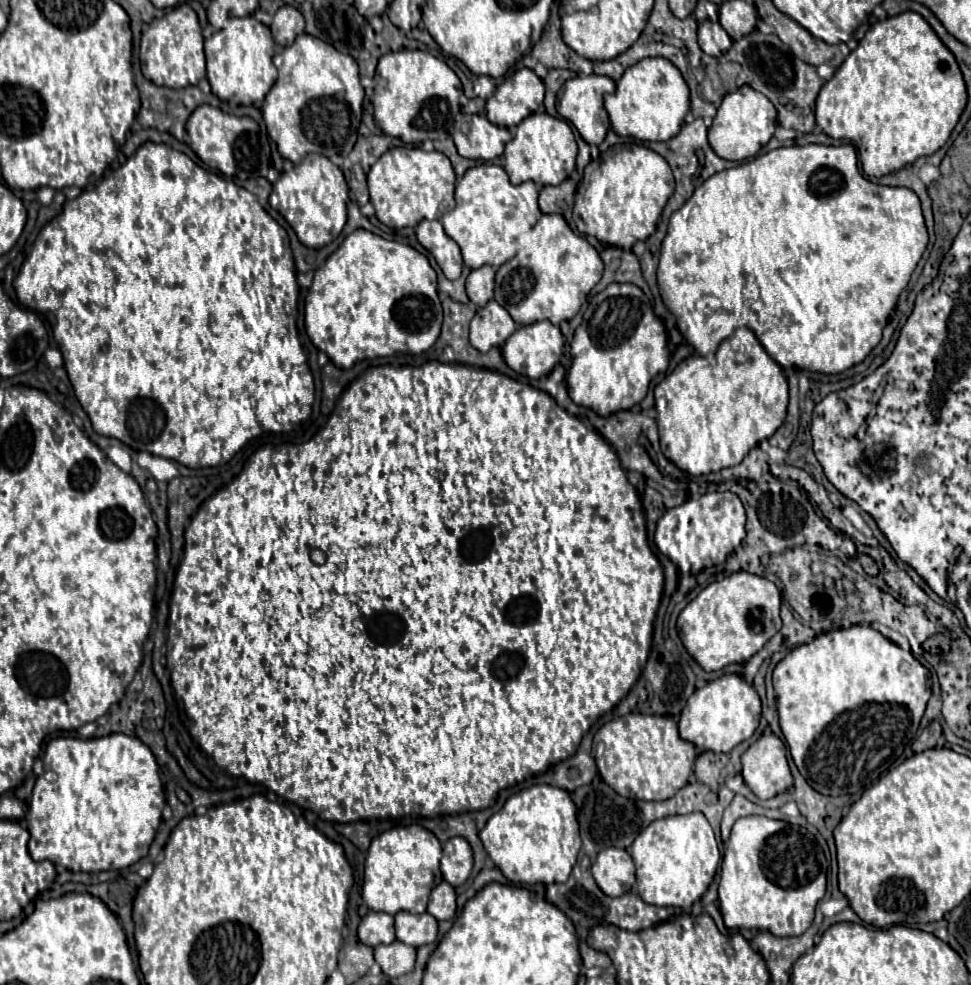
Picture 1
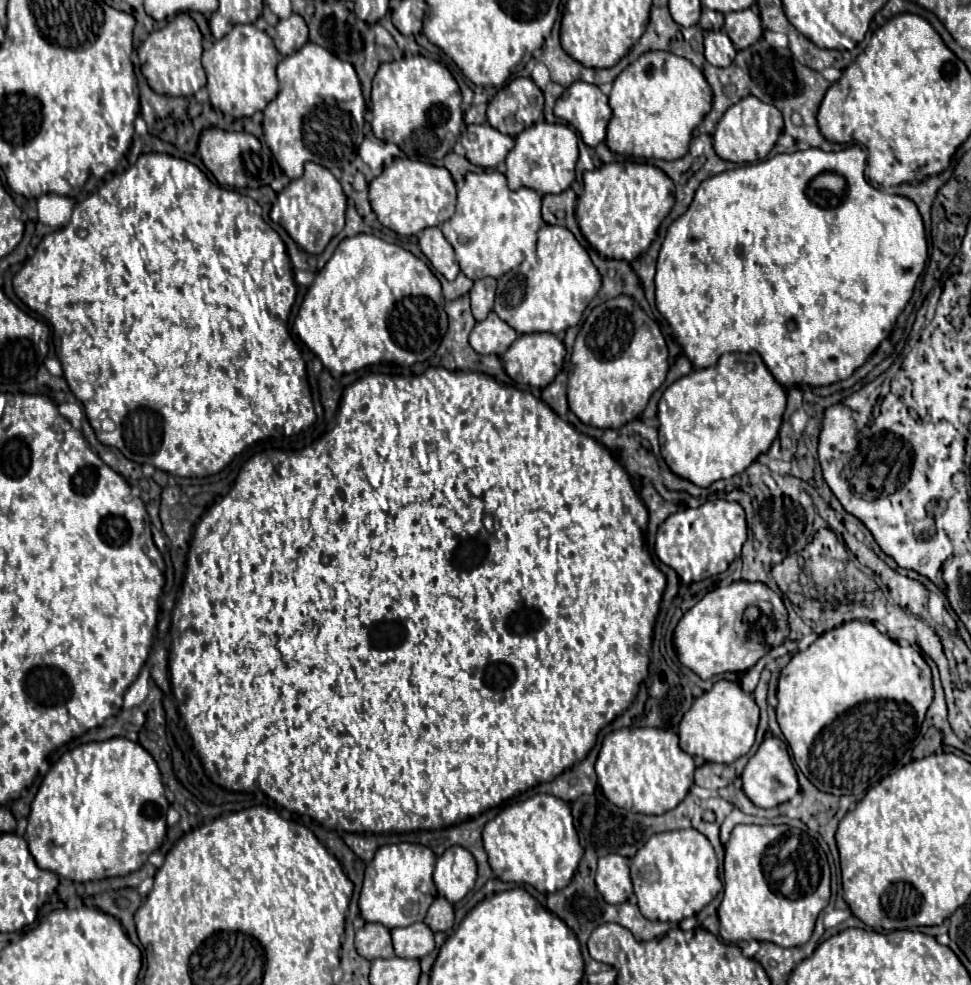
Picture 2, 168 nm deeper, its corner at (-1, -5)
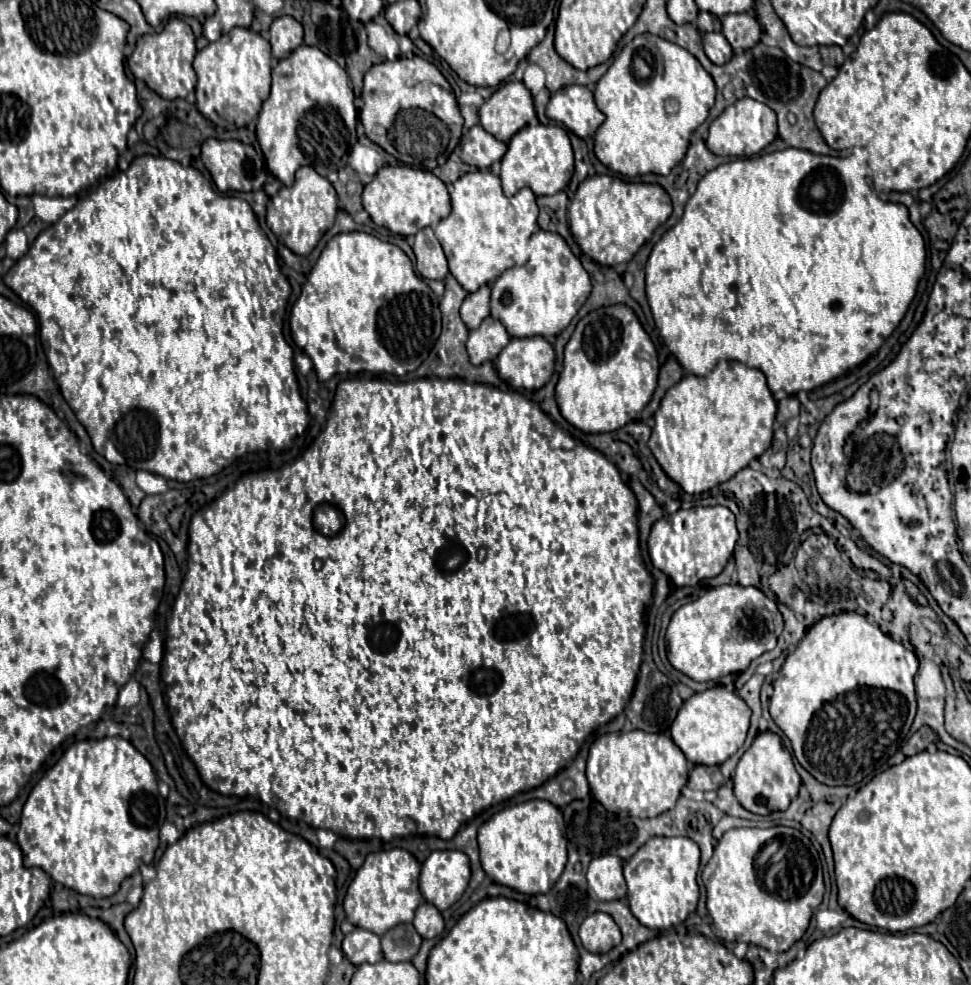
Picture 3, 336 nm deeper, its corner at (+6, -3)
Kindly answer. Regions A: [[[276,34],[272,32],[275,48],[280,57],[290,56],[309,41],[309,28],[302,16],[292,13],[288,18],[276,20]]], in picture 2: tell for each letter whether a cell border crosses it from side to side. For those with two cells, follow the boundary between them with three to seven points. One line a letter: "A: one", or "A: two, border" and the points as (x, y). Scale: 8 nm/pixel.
A: one

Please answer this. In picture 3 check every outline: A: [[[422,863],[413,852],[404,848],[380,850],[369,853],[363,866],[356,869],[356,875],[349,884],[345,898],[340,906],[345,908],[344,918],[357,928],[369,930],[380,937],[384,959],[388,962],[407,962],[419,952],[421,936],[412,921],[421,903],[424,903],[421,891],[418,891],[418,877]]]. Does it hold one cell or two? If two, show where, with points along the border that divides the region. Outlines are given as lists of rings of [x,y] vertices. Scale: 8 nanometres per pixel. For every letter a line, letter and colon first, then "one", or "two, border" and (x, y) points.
A: two, border (411, 922), (398, 923), (390, 927), (380, 937)

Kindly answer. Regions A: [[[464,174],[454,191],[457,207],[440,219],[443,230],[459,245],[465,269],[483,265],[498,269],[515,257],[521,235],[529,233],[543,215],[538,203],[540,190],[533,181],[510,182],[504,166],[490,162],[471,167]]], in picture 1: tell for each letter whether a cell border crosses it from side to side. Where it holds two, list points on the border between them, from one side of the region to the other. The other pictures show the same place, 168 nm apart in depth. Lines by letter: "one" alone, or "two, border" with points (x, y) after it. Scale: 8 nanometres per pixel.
A: one

